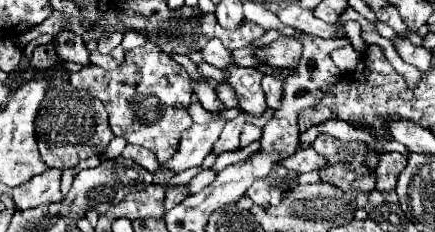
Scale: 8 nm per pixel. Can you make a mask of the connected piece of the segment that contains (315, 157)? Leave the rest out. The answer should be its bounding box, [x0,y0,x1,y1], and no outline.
[280,147,326,173]

